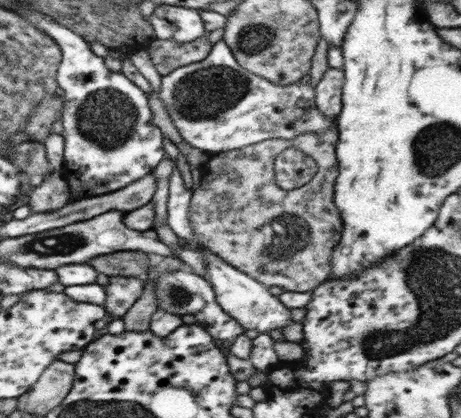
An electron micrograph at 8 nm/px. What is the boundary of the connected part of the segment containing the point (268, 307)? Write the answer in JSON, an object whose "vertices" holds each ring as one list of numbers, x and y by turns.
{"vertices":[[199,246,196,250,201,252,208,262,204,277,215,291,216,301,245,330,256,329,260,333,268,333,268,331,274,331,274,329,280,331,293,322,291,309,270,292,269,286,228,265,223,259,220,259,220,256,210,252,206,247]]}

